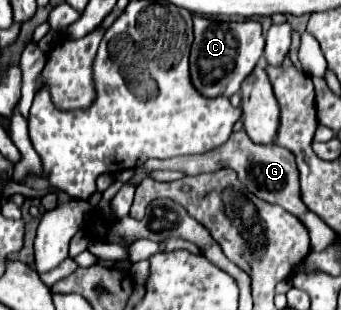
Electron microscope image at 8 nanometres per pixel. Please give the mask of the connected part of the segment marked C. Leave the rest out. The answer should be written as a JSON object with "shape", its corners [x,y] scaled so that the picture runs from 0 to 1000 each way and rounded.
{"shape":[[[566,55],[566,145],[560,145],[560,255],[566,274],[601,313],[677,313],[701,294],[713,255],[754,210],[777,119],[765,106],[765,81],[742,61],[730,68],[619,68],[619,55]]]}

